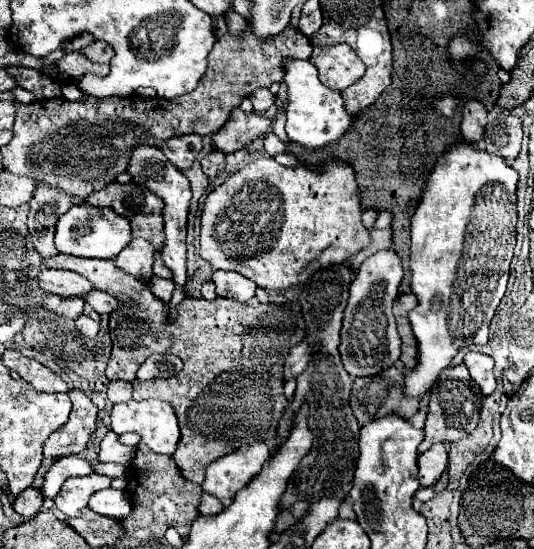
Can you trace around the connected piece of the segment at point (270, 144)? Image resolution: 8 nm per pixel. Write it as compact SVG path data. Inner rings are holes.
M267 133L265 137L265 149L269 155L277 155L285 151L285 143L281 143L281 139L275 133Z

